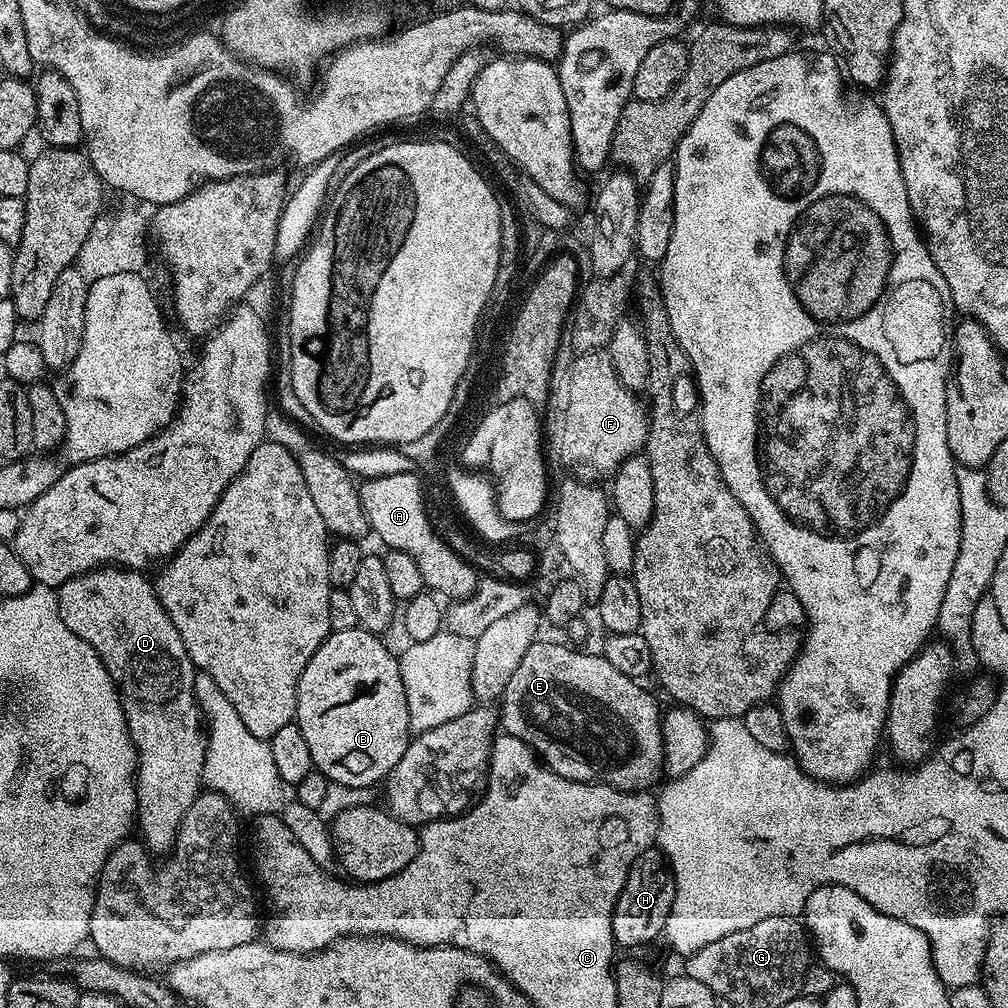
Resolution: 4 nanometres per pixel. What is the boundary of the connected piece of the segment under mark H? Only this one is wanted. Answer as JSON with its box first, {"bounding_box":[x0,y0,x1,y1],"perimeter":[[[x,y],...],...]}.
{"bounding_box":[612,847,676,948],"perimeter":[[[659,847],[647,848],[630,866],[630,874],[626,878],[626,886],[622,886],[622,894],[618,894],[618,902],[612,915],[612,936],[617,945],[623,948],[636,948],[639,944],[648,944],[651,940],[660,940],[666,918],[670,918],[670,910],[674,906],[676,893],[676,875],[668,864],[668,857]]]}

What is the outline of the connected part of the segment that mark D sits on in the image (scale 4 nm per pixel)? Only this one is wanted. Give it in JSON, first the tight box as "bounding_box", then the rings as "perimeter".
{"bounding_box":[56,566,206,854],"perimeter":[[[104,566],[99,570],[93,570],[83,576],[75,576],[70,578],[65,584],[61,584],[56,597],[58,598],[58,610],[62,614],[62,622],[66,622],[66,626],[70,626],[70,630],[74,630],[74,634],[78,634],[78,638],[82,638],[86,642],[90,642],[90,646],[98,654],[98,658],[102,658],[102,662],[106,666],[106,670],[110,674],[110,678],[116,683],[116,689],[120,692],[120,701],[124,704],[124,717],[126,718],[126,726],[128,733],[132,739],[132,745],[136,748],[136,819],[139,835],[142,837],[142,843],[149,853],[167,854],[172,851],[173,844],[176,843],[176,835],[180,829],[182,818],[186,818],[186,810],[190,810],[190,806],[194,806],[196,797],[202,791],[202,781],[204,779],[204,749],[206,747],[206,736],[202,731],[202,713],[200,706],[196,702],[196,674],[197,667],[193,664],[190,654],[186,654],[186,646],[182,646],[182,636],[178,634],[178,630],[174,626],[174,622],[170,622],[170,618],[166,614],[166,610],[162,606],[160,600],[156,596],[156,590],[151,579],[143,580],[141,573],[136,570],[125,570],[115,566]]]}

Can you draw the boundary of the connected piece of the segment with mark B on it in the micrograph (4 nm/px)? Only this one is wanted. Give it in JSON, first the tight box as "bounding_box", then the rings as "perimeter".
{"bounding_box":[295,626,413,788],"perimeter":[[[359,626],[332,632],[318,646],[314,658],[306,662],[296,687],[295,724],[306,738],[313,769],[333,785],[369,788],[383,781],[398,766],[413,735],[410,710],[406,706],[406,686],[402,686],[399,659],[380,641],[377,633]]]}

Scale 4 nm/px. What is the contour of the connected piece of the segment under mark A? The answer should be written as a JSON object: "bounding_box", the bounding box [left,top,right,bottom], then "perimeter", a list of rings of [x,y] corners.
{"bounding_box":[359,471,477,601],"perimeter":[[[415,471],[365,479],[359,490],[368,527],[380,535],[385,549],[405,552],[414,558],[414,562],[418,562],[425,589],[433,588],[438,595],[448,596],[449,601],[465,600],[476,589],[477,569],[463,560],[432,526],[427,517],[426,496],[420,489],[420,482],[421,477]]]}

